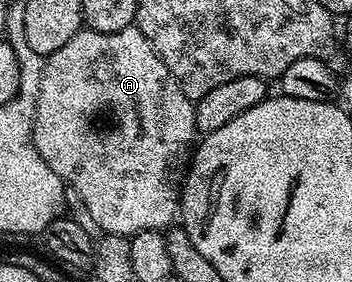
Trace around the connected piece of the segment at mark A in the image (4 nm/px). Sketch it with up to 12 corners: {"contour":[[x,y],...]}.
{"contour":[[137,27],[46,58],[34,146],[102,233],[180,213],[195,102]]}

